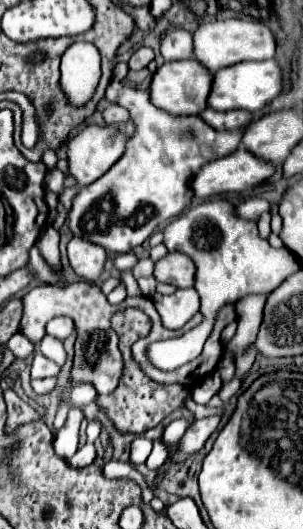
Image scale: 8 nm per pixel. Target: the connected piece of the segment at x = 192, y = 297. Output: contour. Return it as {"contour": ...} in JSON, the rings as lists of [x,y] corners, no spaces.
{"contour":[[[194,288],[176,290],[170,296],[154,294],[154,308],[158,310],[162,322],[166,328],[182,328],[198,310],[200,310],[200,298]]]}

